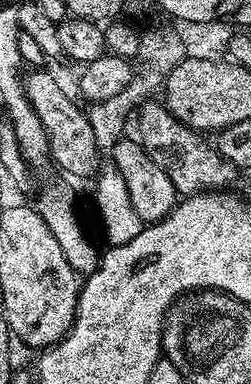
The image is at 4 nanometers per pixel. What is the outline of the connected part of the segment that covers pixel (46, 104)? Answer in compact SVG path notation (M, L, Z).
M33 69L24 76L27 99L36 116L46 129L49 152L54 161L67 173L75 177L92 176L101 160L101 152L91 131L86 112L67 95L56 77L48 69Z

